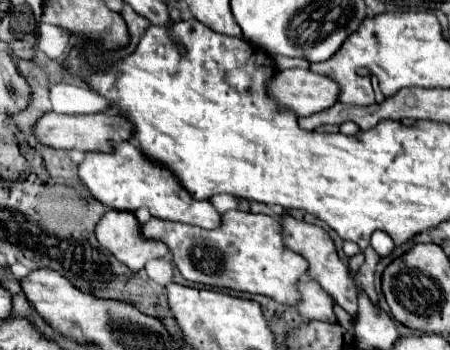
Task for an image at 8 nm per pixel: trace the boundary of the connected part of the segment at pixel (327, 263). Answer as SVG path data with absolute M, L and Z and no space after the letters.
M285 211L281 215L281 223L283 223L283 241L285 245L299 253L303 259L307 259L309 263L309 275L337 301L337 305L341 305L353 319L357 317L357 297L359 297L359 287L355 283L355 279L351 277L349 267L339 259L335 245L331 241L331 237L327 235L325 229L317 227L317 225L309 225L305 221L297 221L293 217L289 217Z

